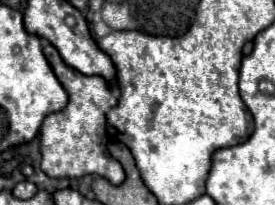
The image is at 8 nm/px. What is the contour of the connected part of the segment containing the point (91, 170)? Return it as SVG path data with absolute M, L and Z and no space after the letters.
M42 40L42 50L46 60L50 62L56 78L68 92L68 106L62 112L48 114L40 128L40 152L42 152L42 170L50 178L80 178L80 176L102 176L112 184L124 182L124 170L122 166L110 158L110 154L104 148L104 126L106 116L100 108L112 108L118 104L114 98L108 82L100 76L84 76L78 70L64 64L56 48Z

